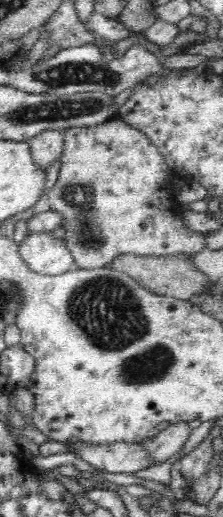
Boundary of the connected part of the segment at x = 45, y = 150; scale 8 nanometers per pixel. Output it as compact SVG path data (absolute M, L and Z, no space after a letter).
M68 128L46 129L27 141L36 165L47 170L57 159L62 157L67 130Z

